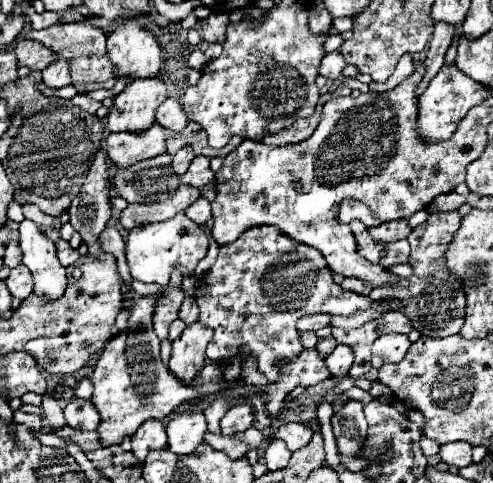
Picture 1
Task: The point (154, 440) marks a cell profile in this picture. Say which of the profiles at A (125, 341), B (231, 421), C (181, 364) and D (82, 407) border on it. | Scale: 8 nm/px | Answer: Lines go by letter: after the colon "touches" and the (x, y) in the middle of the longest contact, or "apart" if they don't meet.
A: touches (142, 425)
B: apart
C: apart
D: apart

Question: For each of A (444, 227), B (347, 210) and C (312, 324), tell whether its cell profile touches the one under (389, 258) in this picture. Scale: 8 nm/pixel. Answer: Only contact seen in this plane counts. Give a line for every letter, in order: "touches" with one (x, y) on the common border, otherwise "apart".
A: touches (410, 249)
B: touches (359, 220)
C: apart

